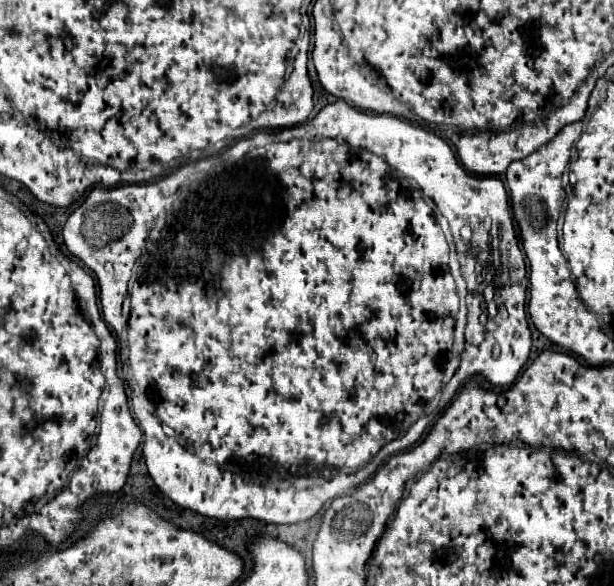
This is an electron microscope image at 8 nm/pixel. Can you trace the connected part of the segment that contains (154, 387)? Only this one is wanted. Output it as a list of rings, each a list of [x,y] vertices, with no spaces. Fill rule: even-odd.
[[[338,100],[338,101],[337,101],[337,102],[335,102],[335,103],[333,103],[333,104],[329,104],[329,105],[327,105],[327,106],[325,106],[325,107],[324,107],[324,108],[323,108],[323,109],[322,109],[322,110],[321,110],[321,111],[320,111],[320,112],[319,112],[319,113],[318,113],[318,115],[317,115],[317,116],[316,116],[316,117],[315,117],[315,118],[314,118],[314,119],[311,119],[311,121],[309,121],[309,123],[305,123],[305,125],[301,125],[301,127],[293,127],[293,129],[287,129],[287,131],[285,131],[285,135],[291,135],[291,137],[295,137],[295,139],[289,139],[289,141],[271,141],[271,143],[269,143],[269,145],[265,145],[265,147],[255,147],[255,149],[251,149],[251,151],[247,151],[247,153],[245,153],[245,155],[244,155],[244,140],[243,140],[243,137],[241,137],[241,139],[237,139],[237,141],[233,141],[233,143],[227,143],[227,147],[223,147],[223,149],[221,149],[221,151],[219,151],[219,153],[215,153],[215,155],[207,155],[207,157],[199,157],[199,159],[185,159],[185,161],[173,161],[173,163],[181,163],[181,165],[173,165],[173,167],[169,167],[169,169],[167,169],[167,171],[165,171],[165,173],[163,173],[163,175],[161,175],[161,177],[157,177],[157,179],[153,179],[153,181],[147,181],[147,183],[119,183],[119,185],[113,185],[113,187],[103,187],[103,185],[91,185],[91,189],[92,189],[92,188],[93,188],[93,187],[94,187],[94,186],[97,186],[97,187],[95,187],[95,189],[93,189],[93,191],[91,191],[91,193],[89,193],[89,195],[87,195],[87,197],[85,197],[85,201],[83,201],[83,203],[81,203],[81,207],[77,207],[77,209],[75,209],[75,211],[73,211],[73,213],[71,213],[71,215],[69,215],[69,219],[67,219],[67,223],[65,223],[65,227],[63,227],[63,237],[65,237],[65,245],[67,245],[67,249],[69,249],[69,251],[71,251],[71,253],[73,253],[73,255],[75,255],[75,257],[77,257],[77,259],[81,259],[81,261],[83,261],[83,263],[85,263],[85,265],[87,265],[87,267],[89,267],[89,269],[91,269],[91,271],[93,271],[93,273],[95,273],[95,277],[97,277],[97,281],[99,281],[99,289],[101,289],[101,293],[99,293],[99,297],[101,297],[101,309],[103,309],[103,319],[105,319],[105,323],[107,323],[107,325],[109,325],[109,327],[111,327],[111,329],[113,329],[113,333],[115,333],[115,337],[117,337],[117,341],[119,341],[119,345],[121,345],[121,347],[127,347],[127,341],[129,341],[129,369],[131,369],[131,377],[133,377],[133,379],[129,379],[129,387],[131,387],[131,409],[133,409],[133,417],[135,417],[135,421],[137,421],[137,425],[139,425],[139,429],[141,429],[141,431],[143,431],[143,455],[145,455],[145,461],[147,461],[147,469],[149,469],[149,475],[151,475],[151,479],[153,479],[153,481],[155,481],[155,485],[157,485],[157,487],[159,487],[159,489],[161,489],[161,493],[165,493],[165,495],[167,495],[167,497],[169,497],[169,499],[171,499],[171,501],[175,501],[175,503],[177,503],[177,505],[179,505],[179,507],[185,507],[185,509],[191,509],[191,511],[197,511],[197,513],[201,513],[201,515],[205,515],[205,517],[213,517],[213,519],[221,519],[221,521],[237,521],[237,519],[259,519],[259,521],[265,521],[265,523],[277,523],[277,525],[291,525],[291,523],[299,523],[299,521],[307,521],[307,519],[311,519],[311,517],[313,517],[313,515],[315,515],[315,513],[317,513],[317,511],[319,511],[319,509],[321,509],[321,507],[323,507],[323,505],[325,505],[325,503],[327,503],[327,501],[329,501],[329,499],[331,499],[331,497],[337,497],[337,495],[347,495],[347,493],[349,493],[349,489],[353,489],[353,487],[355,487],[355,485],[357,485],[357,483],[361,483],[361,481],[365,481],[365,479],[367,479],[367,477],[369,477],[369,475],[371,475],[371,473],[373,473],[373,471],[375,471],[375,469],[377,469],[377,467],[379,467],[379,465],[381,465],[381,463],[383,463],[383,459],[387,459],[387,457],[391,457],[391,455],[393,455],[393,453],[397,453],[397,451],[403,451],[403,449],[407,449],[407,445],[413,445],[413,443],[415,443],[415,441],[417,441],[417,439],[419,439],[419,437],[421,437],[421,435],[423,435],[423,431],[425,431],[425,429],[429,429],[429,425],[431,425],[431,423],[433,423],[433,419],[435,419],[435,415],[437,415],[437,413],[439,413],[439,411],[443,411],[443,409],[445,409],[445,407],[447,407],[447,405],[449,405],[449,401],[453,401],[453,399],[454,399],[454,397],[455,397],[455,396],[456,396],[456,395],[455,395],[455,394],[456,394],[456,393],[457,393],[457,391],[458,391],[458,389],[459,389],[459,388],[460,388],[460,386],[461,386],[461,385],[462,385],[462,384],[464,384],[464,383],[465,383],[465,382],[466,382],[466,381],[467,381],[467,380],[468,380],[468,379],[471,379],[471,377],[475,377],[475,375],[483,375],[483,377],[485,377],[485,379],[487,379],[487,381],[489,381],[489,383],[493,383],[493,385],[499,385],[499,387],[507,387],[507,385],[511,385],[511,383],[513,383],[513,381],[515,381],[515,377],[517,377],[517,375],[519,375],[519,371],[521,371],[521,367],[523,367],[523,365],[525,365],[525,361],[527,361],[527,357],[529,357],[529,351],[531,351],[531,331],[530,331],[530,329],[529,329],[529,324],[528,324],[528,316],[527,316],[527,310],[526,310],[526,304],[527,304],[527,301],[526,301],[526,300],[527,300],[527,269],[525,269],[525,257],[523,257],[523,253],[521,253],[521,249],[519,249],[519,239],[517,239],[517,229],[515,229],[515,225],[513,225],[513,215],[511,215],[511,209],[509,209],[509,197],[505,197],[505,187],[503,187],[503,181],[501,181],[501,179],[499,179],[499,177],[479,177],[479,175],[473,175],[473,173],[469,173],[469,171],[465,171],[465,169],[463,169],[463,167],[461,167],[461,165],[459,165],[459,163],[457,163],[457,159],[455,159],[455,153],[453,153],[453,151],[451,151],[451,147],[449,147],[449,145],[447,145],[447,143],[445,143],[445,141],[443,141],[443,139],[441,139],[441,137],[437,137],[437,135],[433,135],[433,133],[429,133],[429,131],[425,131],[425,129],[421,129],[421,127],[417,127],[417,125],[411,125],[411,123],[409,123],[409,121],[403,121],[403,119],[399,119],[399,117],[393,117],[393,115],[369,115],[369,113],[361,113],[361,111],[357,111],[357,109],[355,109],[355,107],[351,107],[351,105],[348,105],[348,104],[347,104],[347,103],[346,103],[346,102],[345,102],[345,101],[343,101],[343,100]],[[381,157],[383,157],[383,159],[385,159],[385,161],[387,161],[387,163],[389,163],[389,165],[391,165],[391,167],[393,167],[393,169],[397,169],[397,171],[399,171],[399,173],[401,173],[401,175],[405,175],[405,177],[411,177],[411,179],[415,179],[415,181],[417,181],[417,183],[419,183],[419,187],[421,187],[421,189],[423,189],[423,193],[425,193],[425,195],[427,195],[427,197],[431,197],[431,199],[433,199],[433,201],[435,201],[435,205],[437,205],[437,209],[439,209],[439,211],[441,211],[441,215],[443,215],[443,217],[447,217],[447,221],[449,221],[449,225],[451,225],[451,231],[453,231],[453,235],[459,235],[459,229],[461,229],[461,227],[465,227],[465,225],[467,225],[467,223],[469,223],[469,217],[479,217],[479,219],[481,219],[481,222],[482,222],[482,221],[483,221],[483,222],[484,222],[484,219],[485,219],[485,226],[486,226],[486,228],[487,228],[487,229],[488,229],[488,231],[489,231],[489,230],[490,230],[490,227],[491,227],[491,231],[490,231],[490,232],[491,232],[491,235],[492,235],[492,236],[493,236],[493,239],[491,239],[491,237],[490,237],[490,248],[491,248],[491,250],[493,250],[493,251],[495,251],[495,253],[501,253],[501,269],[503,269],[503,271],[505,271],[505,279],[503,279],[503,285],[501,285],[501,289],[499,289],[499,293],[501,293],[501,299],[503,299],[503,303],[505,303],[505,309],[507,309],[507,311],[509,311],[509,317],[507,317],[507,319],[501,319],[501,317],[499,317],[499,315],[495,315],[495,317],[489,317],[489,315],[487,315],[487,313],[485,313],[485,311],[483,311],[483,307],[481,307],[481,305],[479,305],[479,303],[477,303],[477,301],[481,301],[481,299],[477,299],[477,297],[473,297],[473,289],[469,289],[469,323],[467,323],[467,329],[465,329],[465,326],[466,326],[466,322],[467,322],[467,317],[466,317],[466,315],[467,315],[467,305],[466,305],[466,296],[467,296],[467,289],[465,289],[465,281],[463,281],[463,278],[464,278],[464,276],[463,276],[463,275],[462,275],[462,277],[461,277],[461,273],[459,273],[459,261],[457,261],[457,257],[455,257],[455,245],[453,245],[453,237],[451,237],[451,231],[449,231],[449,225],[447,225],[447,221],[445,221],[445,219],[443,219],[443,217],[441,217],[441,215],[437,215],[437,221],[435,221],[435,215],[433,215],[433,211],[431,211],[431,207],[429,207],[429,205],[427,205],[427,203],[425,203],[425,199],[423,199],[423,195],[421,195],[421,191],[419,191],[419,189],[415,189],[415,187],[411,187],[411,185],[409,185],[409,181],[405,181],[405,179],[403,179],[403,177],[399,177],[399,173],[397,173],[397,171],[393,171],[393,169],[391,169],[391,167],[389,167],[389,165],[387,165],[387,163],[385,163],[385,161],[383,161],[383,159],[381,159]],[[135,263],[137,263],[137,281],[135,281],[135,285],[133,285],[133,289],[131,289],[131,313],[129,313],[129,325],[127,325],[127,319],[125,319],[125,317],[123,317],[123,301],[125,301],[125,295],[127,295],[127,281],[129,281],[129,277],[131,277],[131,269],[133,269],[133,265],[135,265]],[[511,285],[515,285],[515,287],[519,287],[519,289],[515,289],[515,297],[511,297],[511,301],[507,301],[507,293],[511,293]],[[445,351],[447,351],[447,353],[449,353],[449,352],[450,352],[450,351],[451,351],[451,353],[452,353],[452,354],[451,354],[451,355],[450,355],[450,356],[451,356],[451,358],[450,358],[450,360],[449,360],[449,361],[448,361],[448,363],[446,363],[446,365],[445,365],[445,366],[444,366],[444,368],[443,368],[443,371],[441,371],[441,355],[443,355],[443,353],[445,353]],[[443,383],[444,383],[444,384],[446,384],[446,383],[448,383],[448,384],[447,384],[447,387],[443,387],[443,389],[442,389],[442,393],[441,393],[441,394],[442,394],[442,395],[441,395],[441,399],[439,399],[439,407],[437,407],[437,409],[435,409],[435,411],[437,411],[437,413],[433,413],[433,415],[427,415],[427,417],[423,417],[423,419],[419,419],[419,417],[421,417],[421,415],[423,415],[423,407],[425,407],[425,403],[429,403],[429,401],[431,401],[431,399],[433,399],[433,397],[435,397],[435,395],[423,395],[423,393],[437,393],[437,391],[439,391],[439,387],[441,387],[441,385],[443,385]]]

